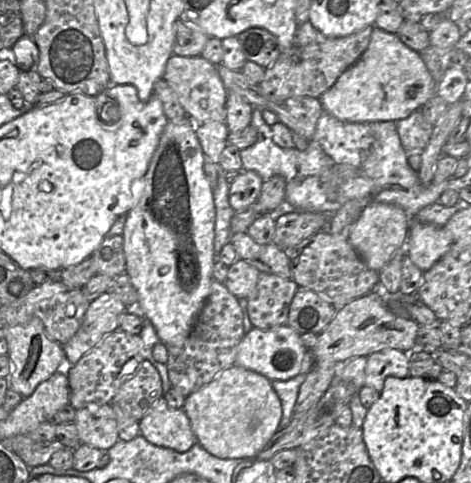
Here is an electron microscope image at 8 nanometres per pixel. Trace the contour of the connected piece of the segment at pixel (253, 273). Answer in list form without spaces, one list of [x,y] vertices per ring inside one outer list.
[[[237,260],[228,267],[224,285],[238,299],[247,299],[255,290],[261,272],[246,260]]]

